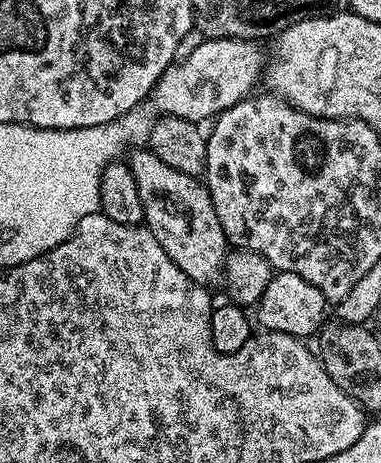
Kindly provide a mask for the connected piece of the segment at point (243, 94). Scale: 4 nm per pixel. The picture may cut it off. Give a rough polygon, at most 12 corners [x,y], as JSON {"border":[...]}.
{"border":[[200,40],[158,79],[161,115],[215,119],[257,89],[259,41]]}

